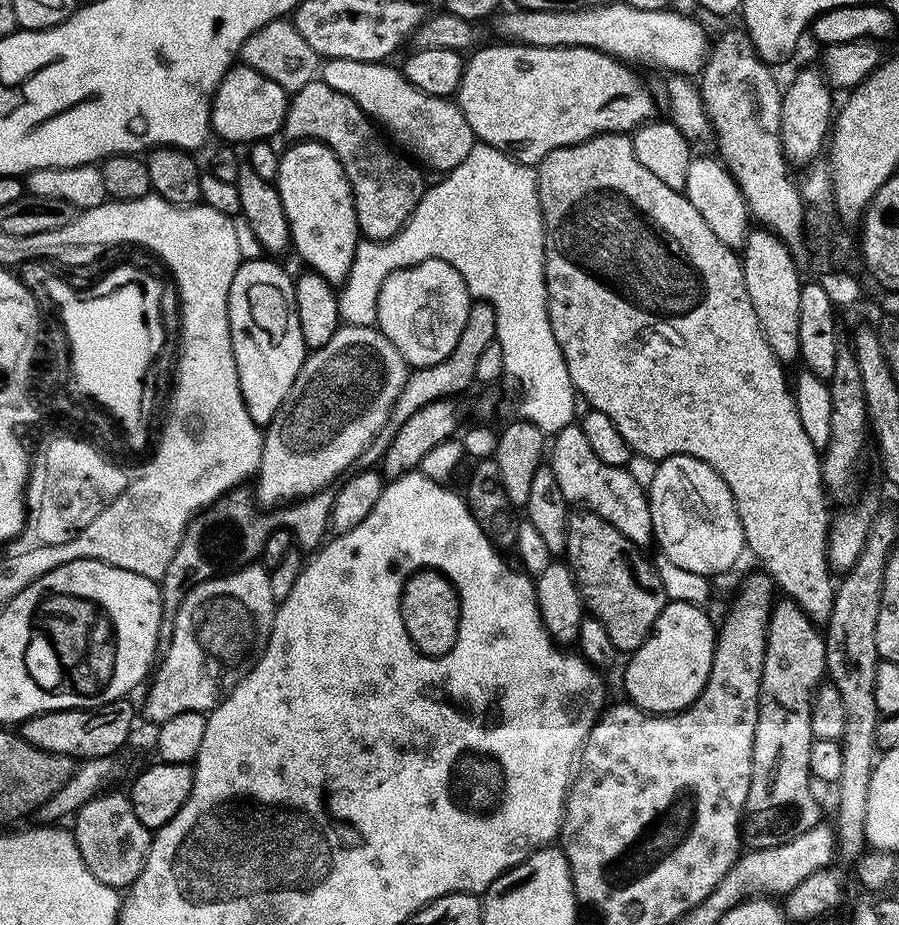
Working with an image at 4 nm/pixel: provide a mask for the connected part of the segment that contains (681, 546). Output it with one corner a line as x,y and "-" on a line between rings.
671,456
659,461
656,465
654,482
647,488
650,518
652,519
652,535
659,555
670,558
674,566
682,566
682,570
690,570
705,578
713,578
719,572
732,568
740,555
745,555
744,531
738,518
738,510
734,506
734,498
730,494
730,486
718,478
718,474
706,462
689,456

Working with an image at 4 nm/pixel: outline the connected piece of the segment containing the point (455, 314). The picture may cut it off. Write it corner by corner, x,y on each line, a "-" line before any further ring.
427,260
392,272
386,278
386,282
382,282
382,290
376,299
376,324
384,337
403,354
409,365
425,368
442,362
450,354
450,350
454,350
462,334
462,326
466,326
471,305
472,300
468,295
466,282
462,282
462,274
458,274
458,270
450,266
450,262

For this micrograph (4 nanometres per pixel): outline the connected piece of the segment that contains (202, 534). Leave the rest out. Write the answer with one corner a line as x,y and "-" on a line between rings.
244,486
233,488
225,496
220,496
213,504
208,505
203,512
196,513
188,523
178,550
174,558
170,558
170,566
166,566
163,580
159,581
164,613
158,626
157,661
164,660
170,650
170,641
174,639
174,622
188,591
202,582
213,580
215,576
229,571
233,566
259,561
264,555
266,538
277,525
289,529
295,543
305,553
315,553
325,543
330,532
328,519
332,509
331,491
315,492
313,496
305,496
302,500
281,507
275,513
275,520
272,514
258,507
253,493
246,489

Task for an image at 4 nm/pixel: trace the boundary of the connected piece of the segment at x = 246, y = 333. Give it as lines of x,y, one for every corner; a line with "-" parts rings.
264,259
268,260
241,262
228,295
228,329
242,398
252,421
261,426
271,422
278,406
288,397
306,355
298,326
293,277
272,261
275,259

